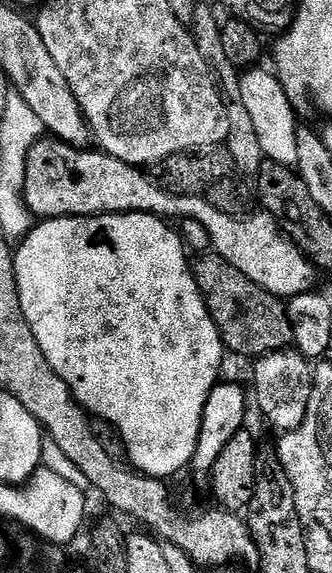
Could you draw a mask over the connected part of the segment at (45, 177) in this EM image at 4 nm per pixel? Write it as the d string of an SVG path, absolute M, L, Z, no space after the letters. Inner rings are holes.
M44 137L27 155L23 200L32 216L40 220L144 211L146 215L158 215L164 221L201 221L211 238L214 254L225 257L233 269L241 269L241 273L261 289L286 301L316 286L315 264L306 259L300 247L283 234L275 216L266 213L251 213L246 217L226 215L221 213L221 209L213 209L203 195L180 195L155 183L151 183L150 177L140 168L130 167L104 151L71 147L54 137Z

